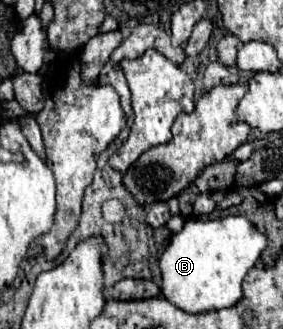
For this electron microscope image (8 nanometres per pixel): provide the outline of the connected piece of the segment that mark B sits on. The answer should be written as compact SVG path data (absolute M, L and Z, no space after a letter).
M229 215L215 221L187 221L185 227L173 235L169 247L159 259L163 283L161 293L163 297L173 303L175 307L187 311L187 313L207 313L217 311L223 307L233 307L241 299L241 283L247 271L255 265L263 249L267 247L267 237L255 229L253 223L249 223L243 215Z

